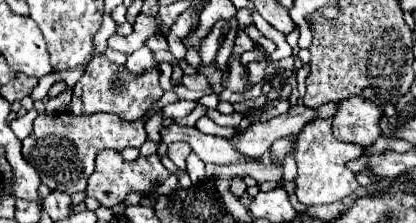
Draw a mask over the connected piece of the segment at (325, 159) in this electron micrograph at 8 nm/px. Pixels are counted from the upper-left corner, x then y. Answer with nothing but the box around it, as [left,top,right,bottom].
[295,118,365,206]

